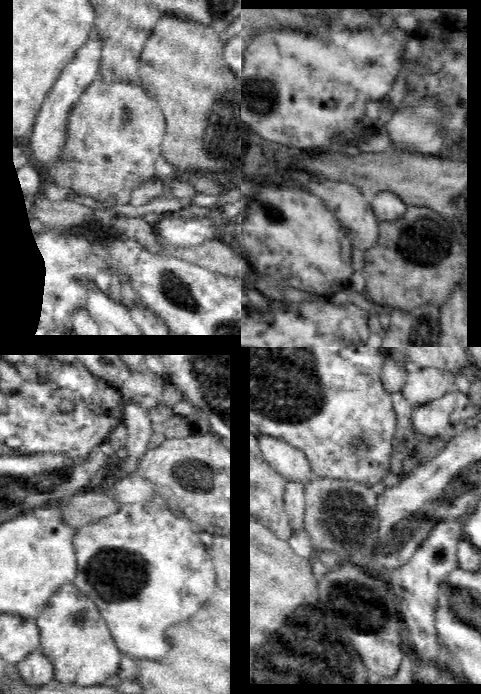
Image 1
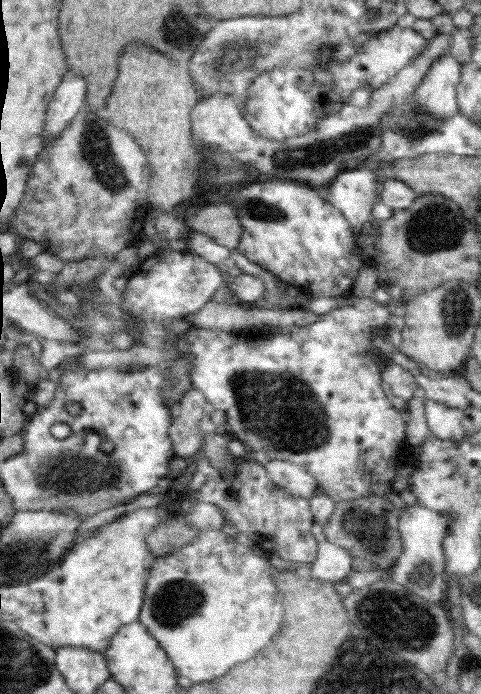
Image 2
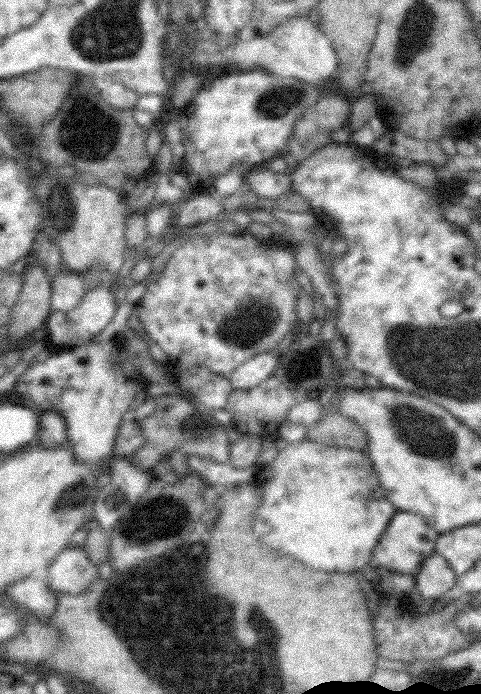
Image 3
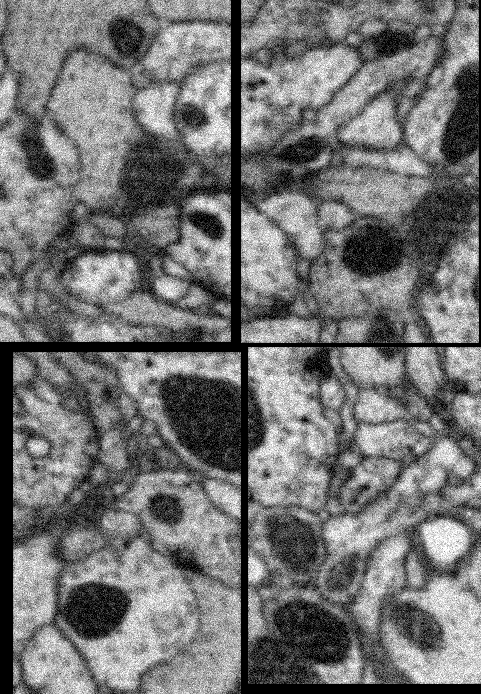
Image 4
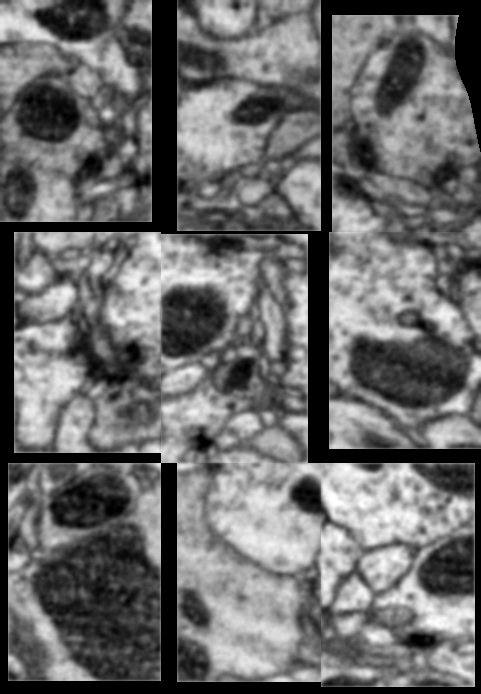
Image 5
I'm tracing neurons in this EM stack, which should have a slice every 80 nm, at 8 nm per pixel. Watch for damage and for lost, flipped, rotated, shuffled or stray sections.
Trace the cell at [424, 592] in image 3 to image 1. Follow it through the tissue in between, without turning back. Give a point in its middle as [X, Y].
[38, 671]

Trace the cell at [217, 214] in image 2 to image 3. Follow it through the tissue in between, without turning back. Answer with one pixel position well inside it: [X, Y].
[313, 130]

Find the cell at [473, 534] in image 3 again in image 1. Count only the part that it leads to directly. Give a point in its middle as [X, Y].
[14, 638]

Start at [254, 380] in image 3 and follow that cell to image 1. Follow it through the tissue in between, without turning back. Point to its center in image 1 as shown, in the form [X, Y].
[290, 463]

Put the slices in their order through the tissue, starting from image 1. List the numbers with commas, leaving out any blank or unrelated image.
1, 4, 2, 5, 3

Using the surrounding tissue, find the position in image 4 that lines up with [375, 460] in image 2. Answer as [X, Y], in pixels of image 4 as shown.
[301, 467]

